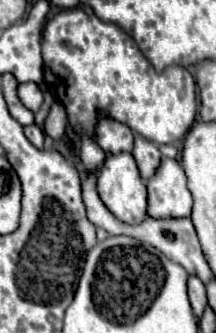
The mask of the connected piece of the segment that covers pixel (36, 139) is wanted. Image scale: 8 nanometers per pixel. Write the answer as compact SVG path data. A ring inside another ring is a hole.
M25 126L25 136L27 136L27 140L29 140L35 148L43 150L43 140L45 140L45 134L43 134L43 130L41 130L39 126Z

